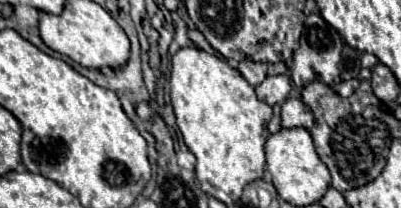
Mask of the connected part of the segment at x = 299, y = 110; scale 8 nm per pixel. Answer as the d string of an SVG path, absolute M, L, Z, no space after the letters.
M289 98L281 104L281 118L283 118L283 128L311 128L313 126L313 116L311 110L297 98Z

